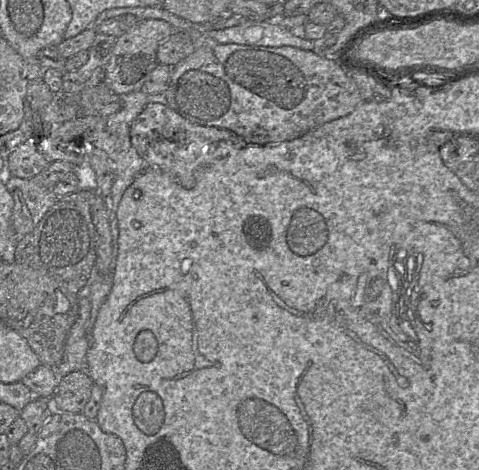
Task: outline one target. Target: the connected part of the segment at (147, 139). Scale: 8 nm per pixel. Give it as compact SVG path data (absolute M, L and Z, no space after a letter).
M149 102L130 127L133 147L148 167L155 167L190 189L195 186L196 171L244 148L247 143L234 132L191 123L164 103Z

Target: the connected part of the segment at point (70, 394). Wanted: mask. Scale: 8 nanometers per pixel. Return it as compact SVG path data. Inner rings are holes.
M73 371L59 377L53 395L58 408L66 413L82 413L91 396L93 384L86 371Z

